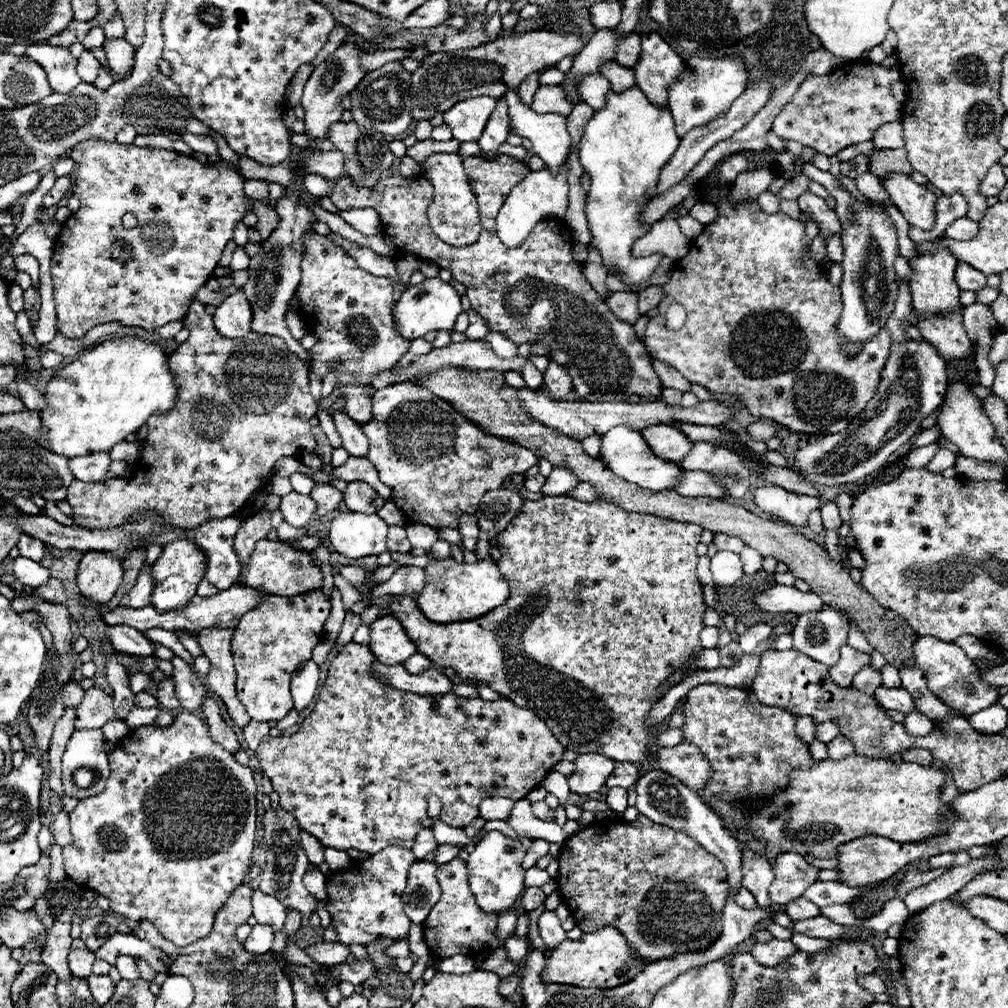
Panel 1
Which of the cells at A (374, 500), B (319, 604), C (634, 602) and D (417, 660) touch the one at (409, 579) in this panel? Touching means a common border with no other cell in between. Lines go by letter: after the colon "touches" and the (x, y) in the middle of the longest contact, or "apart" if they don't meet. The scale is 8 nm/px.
A: apart
B: apart
C: touches (405, 594)
D: apart

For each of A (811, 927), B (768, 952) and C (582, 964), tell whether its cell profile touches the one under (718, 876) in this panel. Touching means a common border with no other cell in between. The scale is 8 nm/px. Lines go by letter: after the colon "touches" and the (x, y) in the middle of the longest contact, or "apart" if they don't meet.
A: apart
B: apart
C: touches (623, 936)

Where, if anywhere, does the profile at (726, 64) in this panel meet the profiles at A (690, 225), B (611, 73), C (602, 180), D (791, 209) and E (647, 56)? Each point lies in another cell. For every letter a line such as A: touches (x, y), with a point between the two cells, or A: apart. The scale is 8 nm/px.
A: apart
B: apart
C: touches (674, 122)
D: apart
E: touches (675, 81)

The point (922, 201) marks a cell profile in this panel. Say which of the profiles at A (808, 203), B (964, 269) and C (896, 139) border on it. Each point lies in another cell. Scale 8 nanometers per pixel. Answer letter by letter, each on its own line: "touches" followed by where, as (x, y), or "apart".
A: apart
B: apart
C: apart

